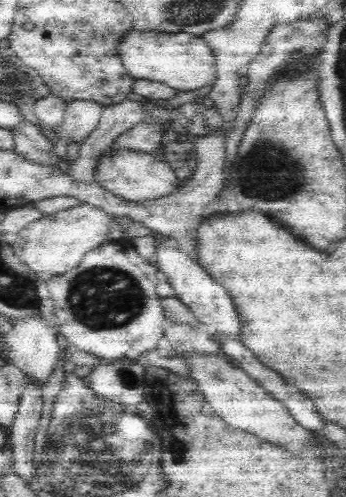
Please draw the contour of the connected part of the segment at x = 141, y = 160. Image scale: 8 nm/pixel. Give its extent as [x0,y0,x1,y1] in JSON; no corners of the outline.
[93,142,180,201]

